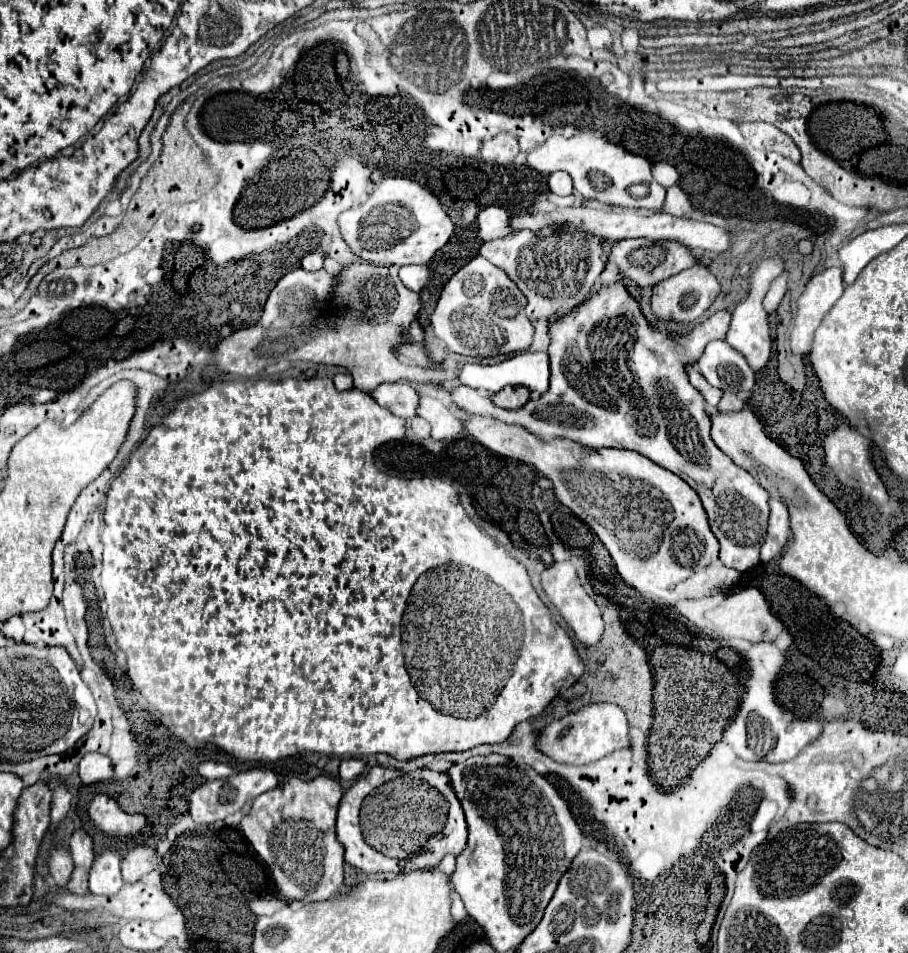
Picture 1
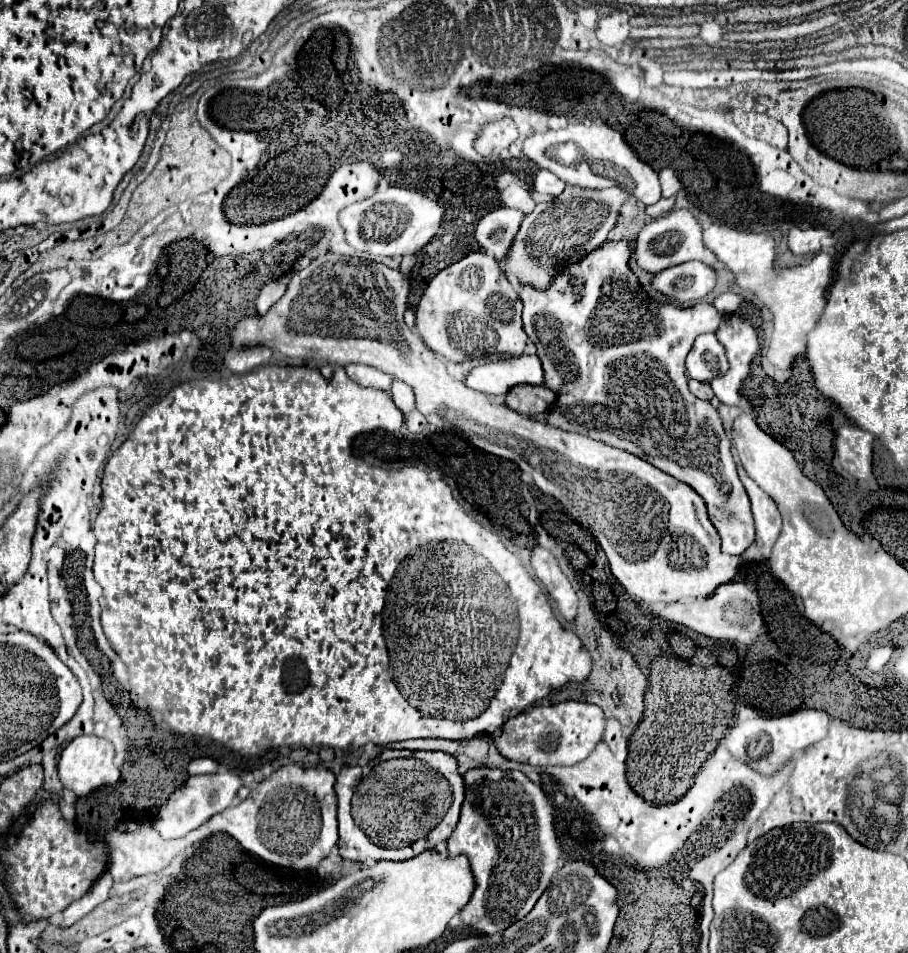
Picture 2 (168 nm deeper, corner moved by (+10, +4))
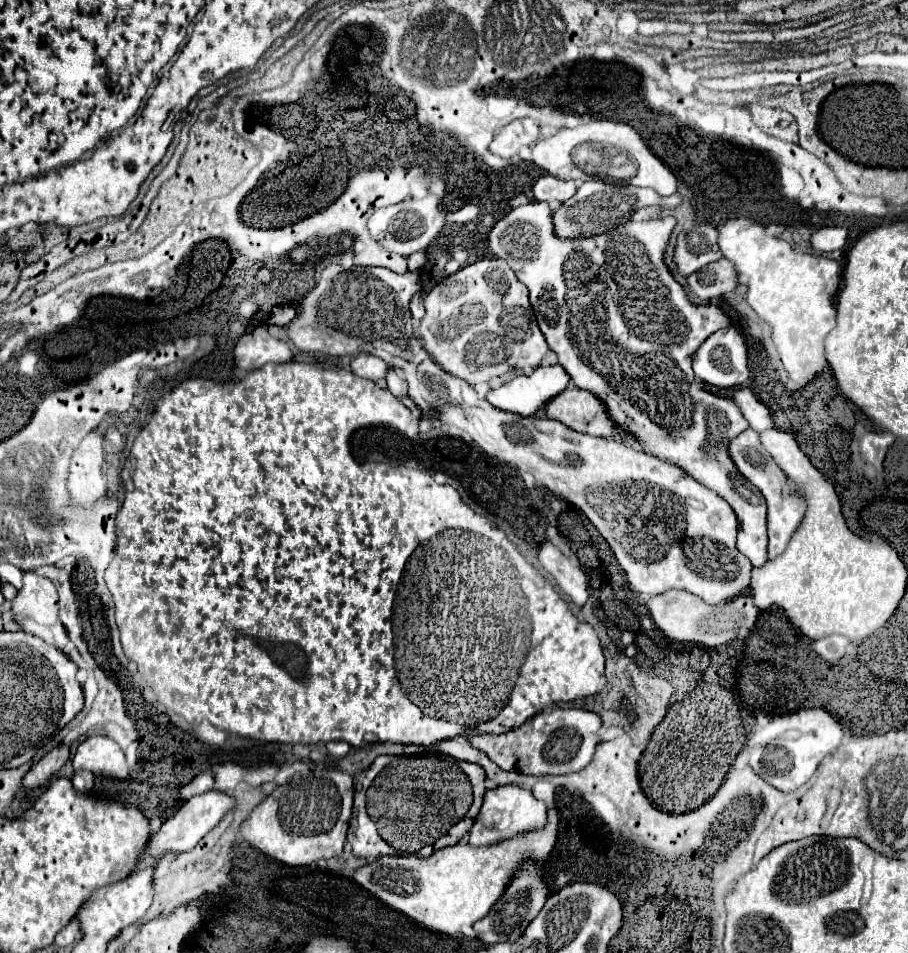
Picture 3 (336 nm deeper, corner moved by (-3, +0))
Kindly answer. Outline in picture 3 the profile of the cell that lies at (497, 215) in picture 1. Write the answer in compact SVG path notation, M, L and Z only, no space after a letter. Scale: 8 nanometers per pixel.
M534 201L512 209L504 219L500 219L488 235L488 247L496 257L504 259L516 273L518 281L528 287L538 327L546 337L548 347L558 355L560 365L570 375L570 381L578 389L594 393L604 403L610 419L626 433L624 441L638 445L648 455L680 467L730 503L742 525L738 531L738 551L746 555L754 567L762 567L768 561L766 503L760 491L738 471L728 453L730 441L748 429L748 423L732 399L722 399L700 389L694 383L692 371L692 355L712 333L728 327L730 321L716 305L692 305L684 287L668 273L662 253L674 225L674 217L652 219L620 225L600 237L564 241L554 237L548 203Z

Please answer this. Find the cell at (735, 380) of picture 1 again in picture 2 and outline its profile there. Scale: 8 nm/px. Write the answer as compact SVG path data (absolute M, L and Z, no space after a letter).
M705 333L695 339L695 345L687 355L685 367L691 379L705 381L705 383L727 373L729 363L725 357L725 349L717 341L715 333Z

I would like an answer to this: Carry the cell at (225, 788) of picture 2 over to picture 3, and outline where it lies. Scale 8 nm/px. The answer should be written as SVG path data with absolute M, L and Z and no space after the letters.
M210 789L206 793L200 793L200 795L194 795L192 799L188 799L184 805L178 807L178 811L174 813L174 817L170 817L168 821L164 821L162 829L160 829L160 835L156 835L154 839L154 845L156 849L154 855L160 855L162 851L176 851L176 853L182 853L182 851L190 851L206 833L210 833L232 809L236 807L236 799L230 797L228 793L224 791L218 791L218 789Z

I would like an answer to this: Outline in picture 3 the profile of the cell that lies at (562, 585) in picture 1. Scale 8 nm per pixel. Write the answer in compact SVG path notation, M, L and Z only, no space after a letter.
M544 543L538 553L538 561L542 567L556 579L558 587L572 599L574 605L582 607L588 599L586 591L586 575L578 567L576 561L564 557L558 547L552 543Z

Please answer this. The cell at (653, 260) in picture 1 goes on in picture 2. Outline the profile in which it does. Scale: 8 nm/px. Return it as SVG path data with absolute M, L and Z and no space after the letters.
M675 209L669 215L659 217L649 225L645 225L639 233L635 247L637 247L637 263L649 273L659 273L667 267L681 265L685 261L703 261L707 265L717 261L717 257L703 245L701 227L687 209Z

